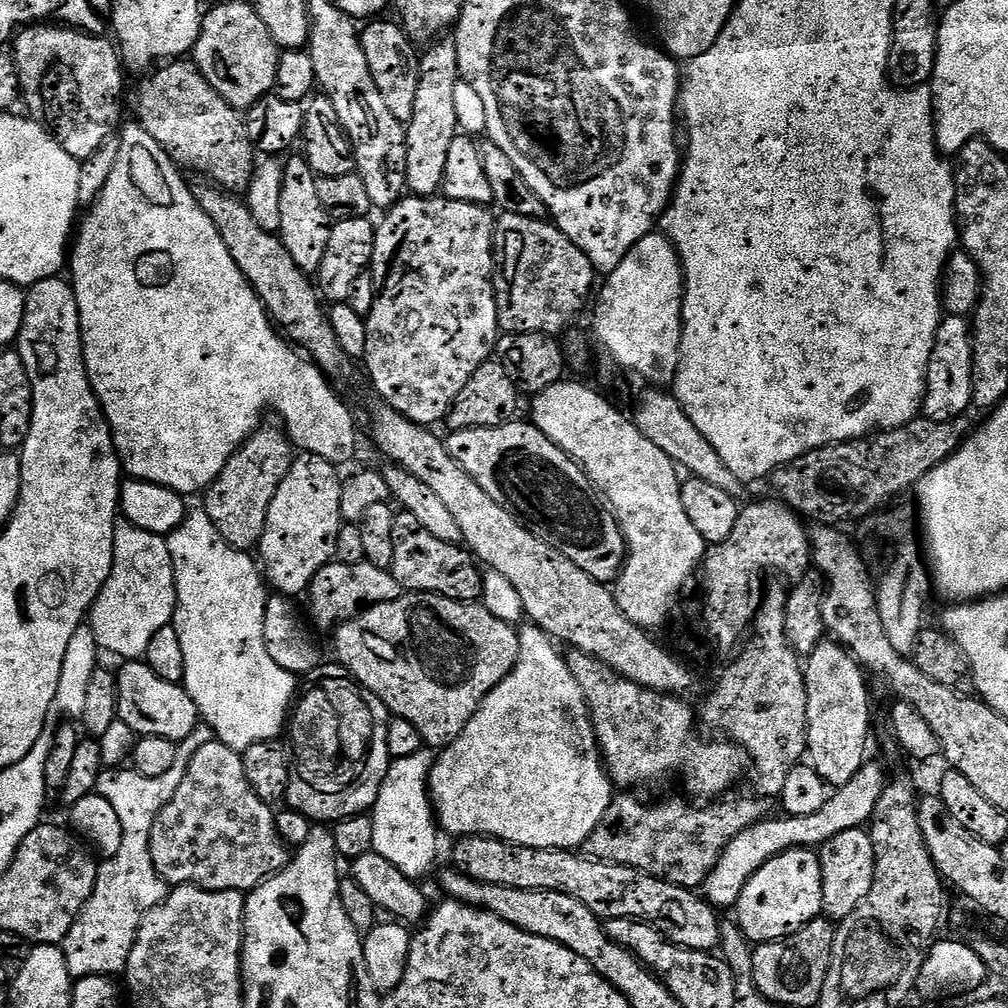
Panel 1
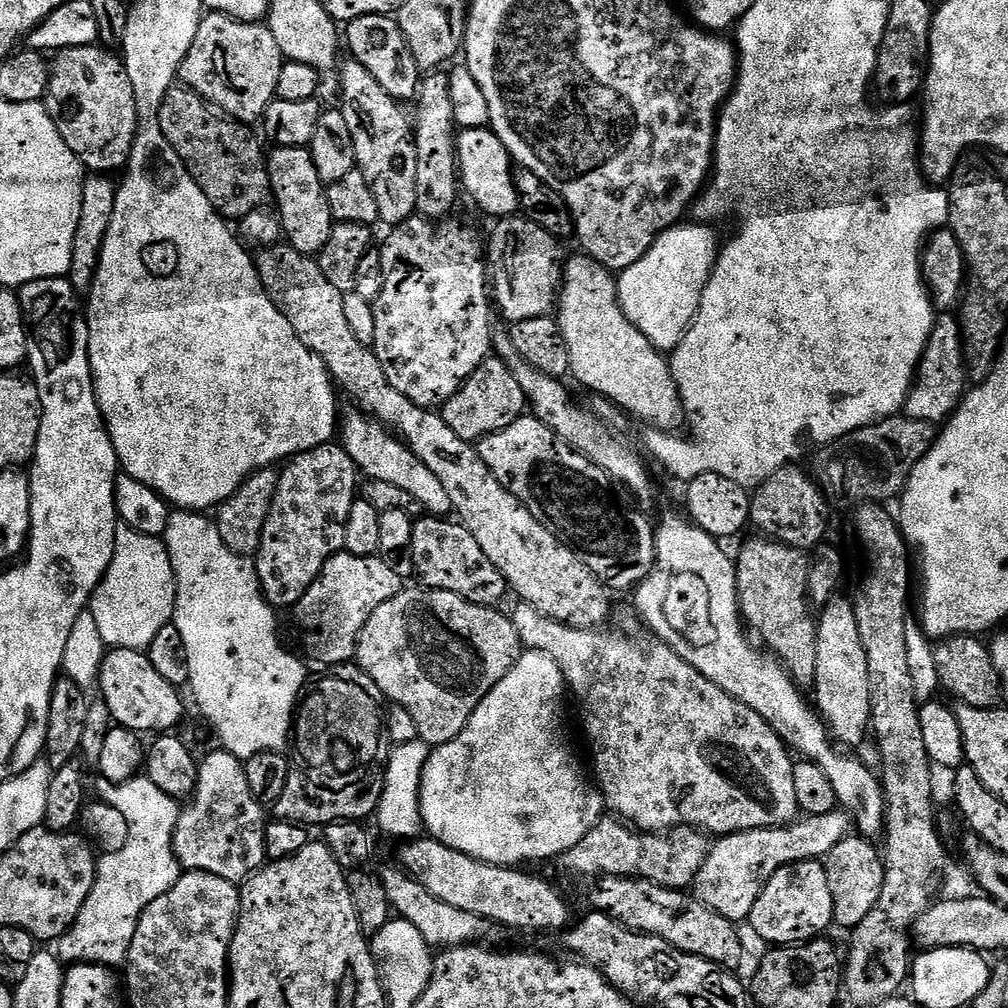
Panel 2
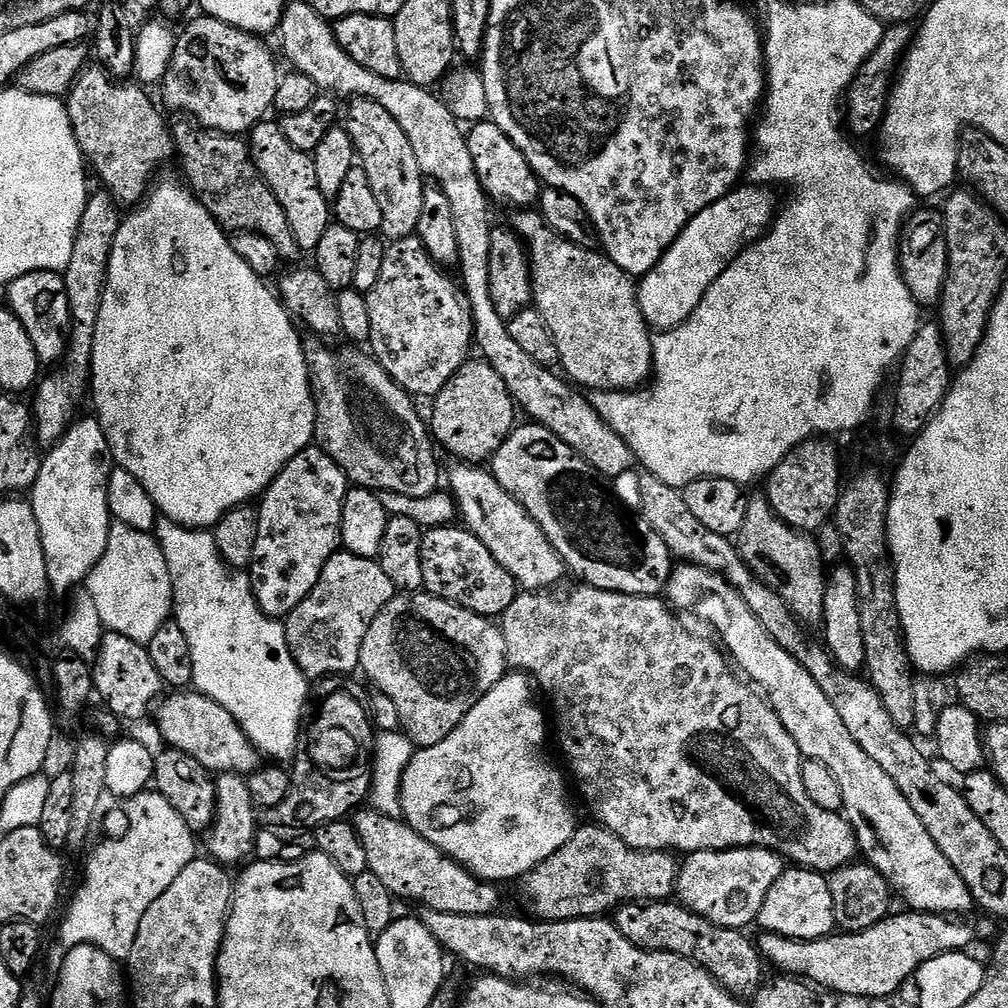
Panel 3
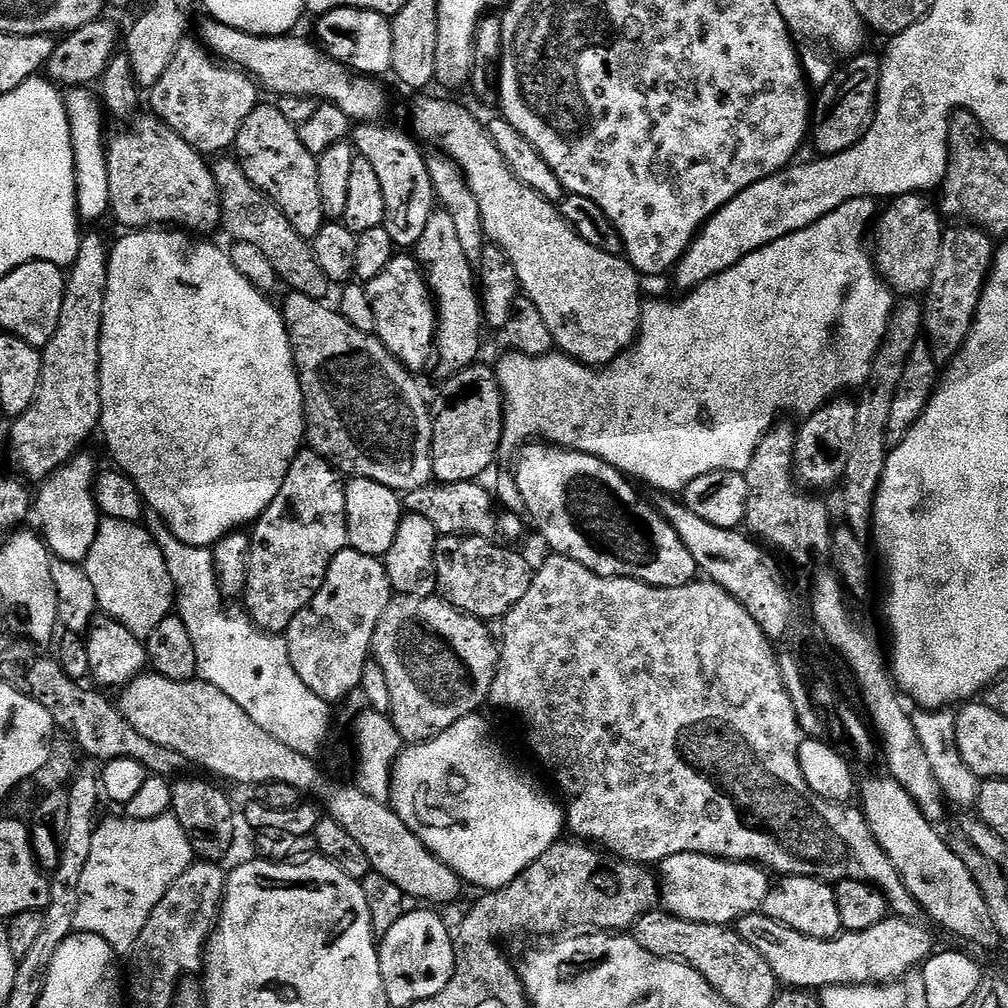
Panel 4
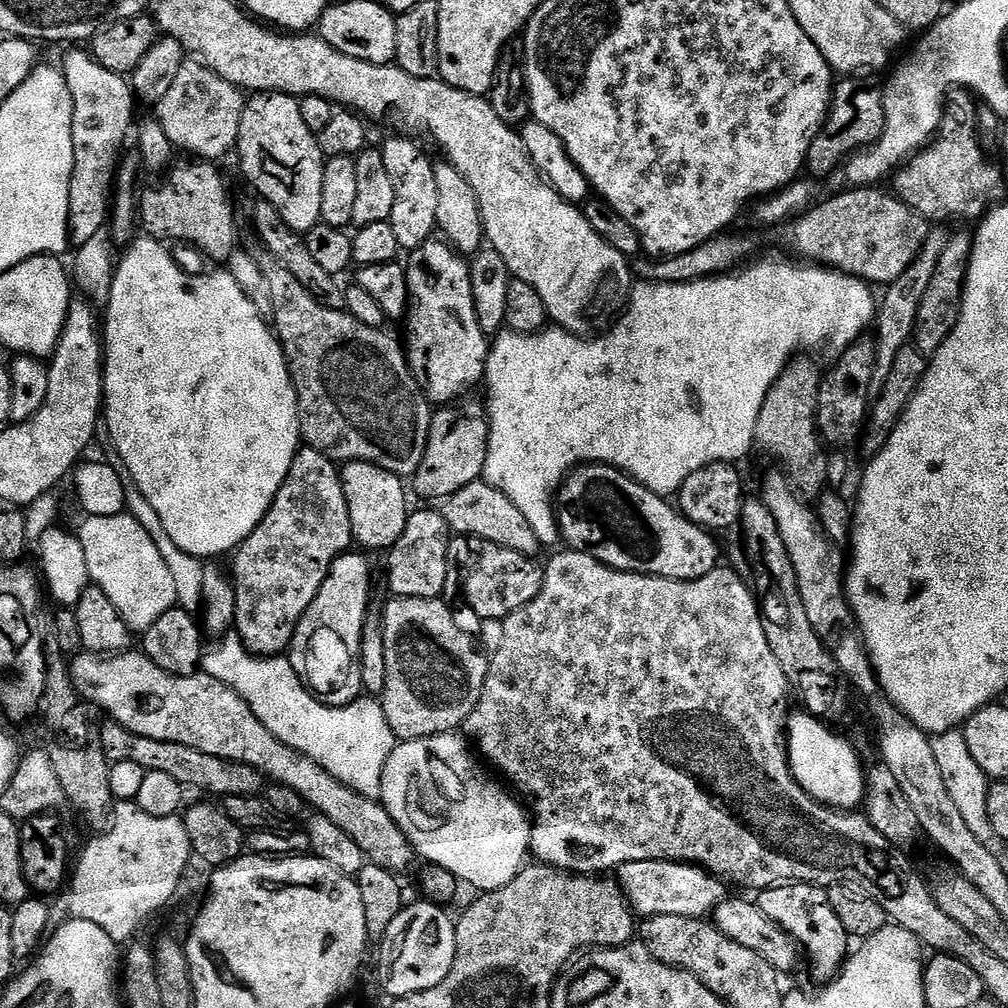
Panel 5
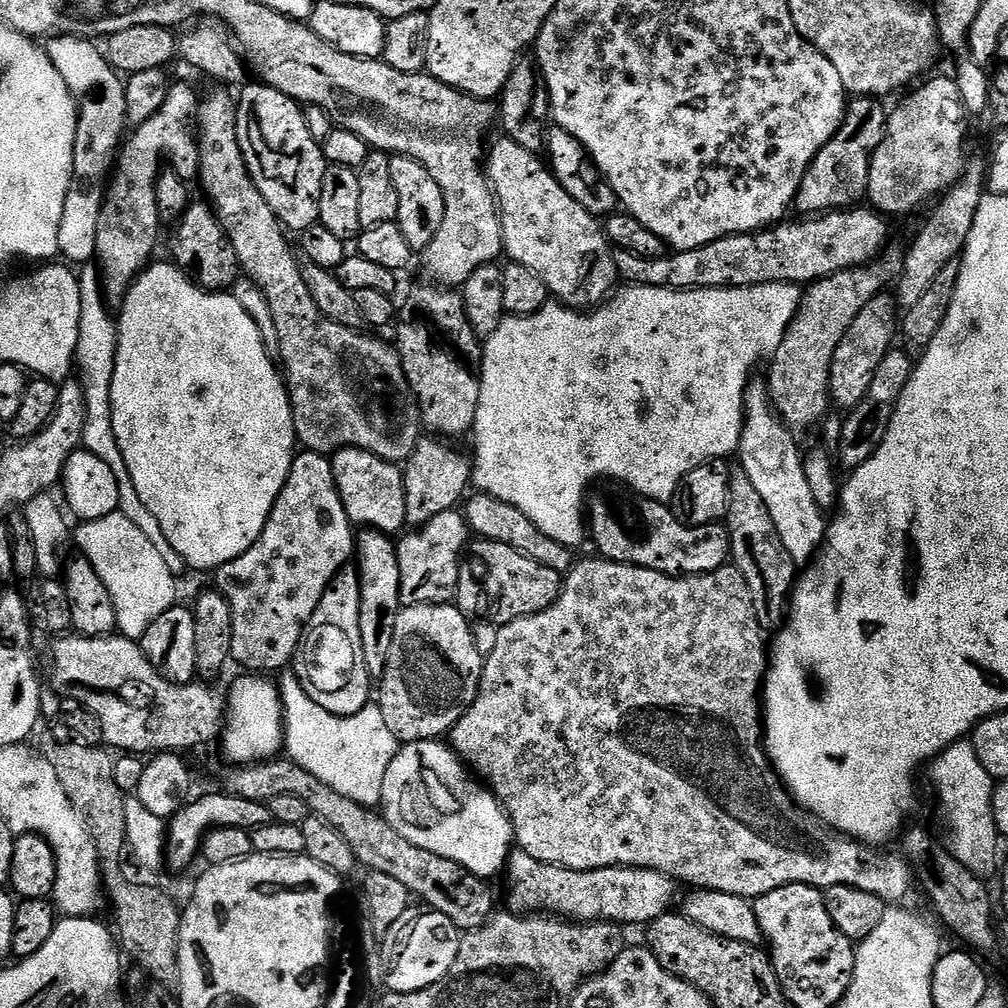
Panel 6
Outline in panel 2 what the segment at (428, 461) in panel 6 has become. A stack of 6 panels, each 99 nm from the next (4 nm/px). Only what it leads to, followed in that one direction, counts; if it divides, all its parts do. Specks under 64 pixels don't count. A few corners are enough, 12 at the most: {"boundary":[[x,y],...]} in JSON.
{"boundary":[[483,360],[442,405],[458,438],[479,442],[525,415],[522,388]]}

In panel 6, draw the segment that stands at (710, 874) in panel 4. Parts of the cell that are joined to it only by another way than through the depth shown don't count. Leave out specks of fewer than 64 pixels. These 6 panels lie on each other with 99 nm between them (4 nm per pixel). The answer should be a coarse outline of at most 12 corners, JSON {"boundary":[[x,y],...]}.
{"boundary":[[509,855],[507,907],[647,926],[677,881]]}

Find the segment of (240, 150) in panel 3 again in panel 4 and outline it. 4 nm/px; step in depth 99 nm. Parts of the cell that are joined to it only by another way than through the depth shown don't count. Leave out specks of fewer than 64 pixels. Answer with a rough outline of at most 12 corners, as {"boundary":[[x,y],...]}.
{"boundary":[[239,159],[212,164],[222,228],[250,242],[293,292],[330,281],[290,218]]}

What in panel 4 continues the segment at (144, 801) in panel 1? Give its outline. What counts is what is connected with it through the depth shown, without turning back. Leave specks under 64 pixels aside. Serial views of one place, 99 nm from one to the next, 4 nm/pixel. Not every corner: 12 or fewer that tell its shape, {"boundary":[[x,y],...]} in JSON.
{"boundary":[[171,814],[103,821],[77,932],[128,954],[193,864]]}

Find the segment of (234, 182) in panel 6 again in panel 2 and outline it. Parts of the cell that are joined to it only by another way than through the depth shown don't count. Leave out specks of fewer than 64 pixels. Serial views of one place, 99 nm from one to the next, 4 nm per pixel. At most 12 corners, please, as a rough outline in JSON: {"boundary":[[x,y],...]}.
{"boundary":[[363,412],[339,417],[357,473],[398,486],[425,513],[452,512],[442,482]]}

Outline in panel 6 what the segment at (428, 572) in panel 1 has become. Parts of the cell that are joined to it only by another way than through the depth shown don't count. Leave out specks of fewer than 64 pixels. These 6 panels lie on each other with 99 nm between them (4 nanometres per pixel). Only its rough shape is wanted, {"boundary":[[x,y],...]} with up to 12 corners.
{"boundary":[[477,539],[454,603],[491,626],[546,610],[561,573]]}

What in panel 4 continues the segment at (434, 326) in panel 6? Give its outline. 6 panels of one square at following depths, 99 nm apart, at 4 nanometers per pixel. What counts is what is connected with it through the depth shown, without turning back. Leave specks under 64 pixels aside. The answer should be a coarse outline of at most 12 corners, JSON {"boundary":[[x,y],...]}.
{"boundary":[[433,211],[414,255],[438,305],[441,377],[477,363],[477,269]]}

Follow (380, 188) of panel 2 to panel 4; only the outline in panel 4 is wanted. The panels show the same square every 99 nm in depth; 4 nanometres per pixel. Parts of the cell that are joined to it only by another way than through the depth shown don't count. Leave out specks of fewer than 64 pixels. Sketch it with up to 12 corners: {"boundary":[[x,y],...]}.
{"boundary":[[357,123],[354,148],[386,197],[383,228],[412,250],[437,207],[407,131]]}

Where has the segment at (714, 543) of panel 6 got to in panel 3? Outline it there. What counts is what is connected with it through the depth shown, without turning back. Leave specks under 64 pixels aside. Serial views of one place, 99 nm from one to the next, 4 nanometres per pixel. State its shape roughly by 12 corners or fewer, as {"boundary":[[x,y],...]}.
{"boundary":[[535,422],[492,456],[497,482],[598,590],[659,597],[674,557]]}

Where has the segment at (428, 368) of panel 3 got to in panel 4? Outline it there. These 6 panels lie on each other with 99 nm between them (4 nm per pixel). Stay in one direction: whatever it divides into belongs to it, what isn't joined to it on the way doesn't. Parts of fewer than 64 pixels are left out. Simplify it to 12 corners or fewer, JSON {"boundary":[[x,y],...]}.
{"boundary":[[412,254],[367,281],[375,336],[413,374],[433,363],[438,305]]}

